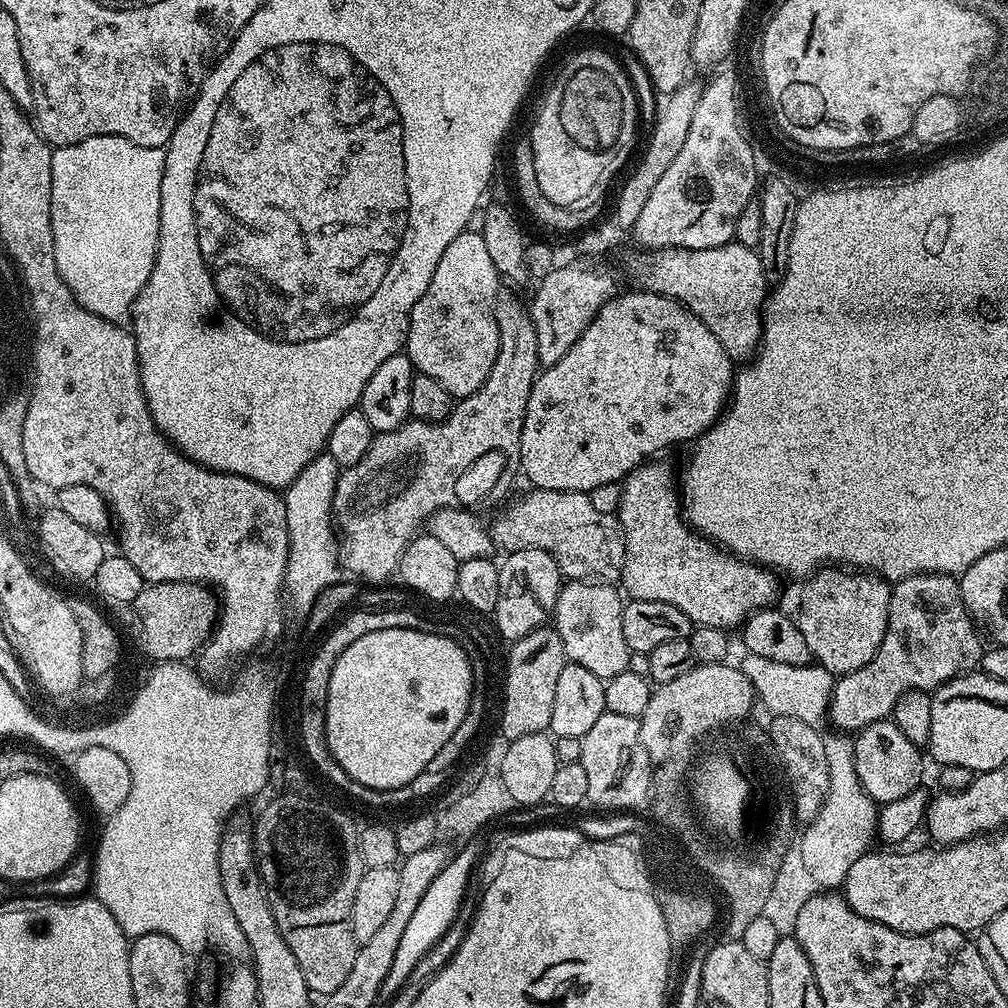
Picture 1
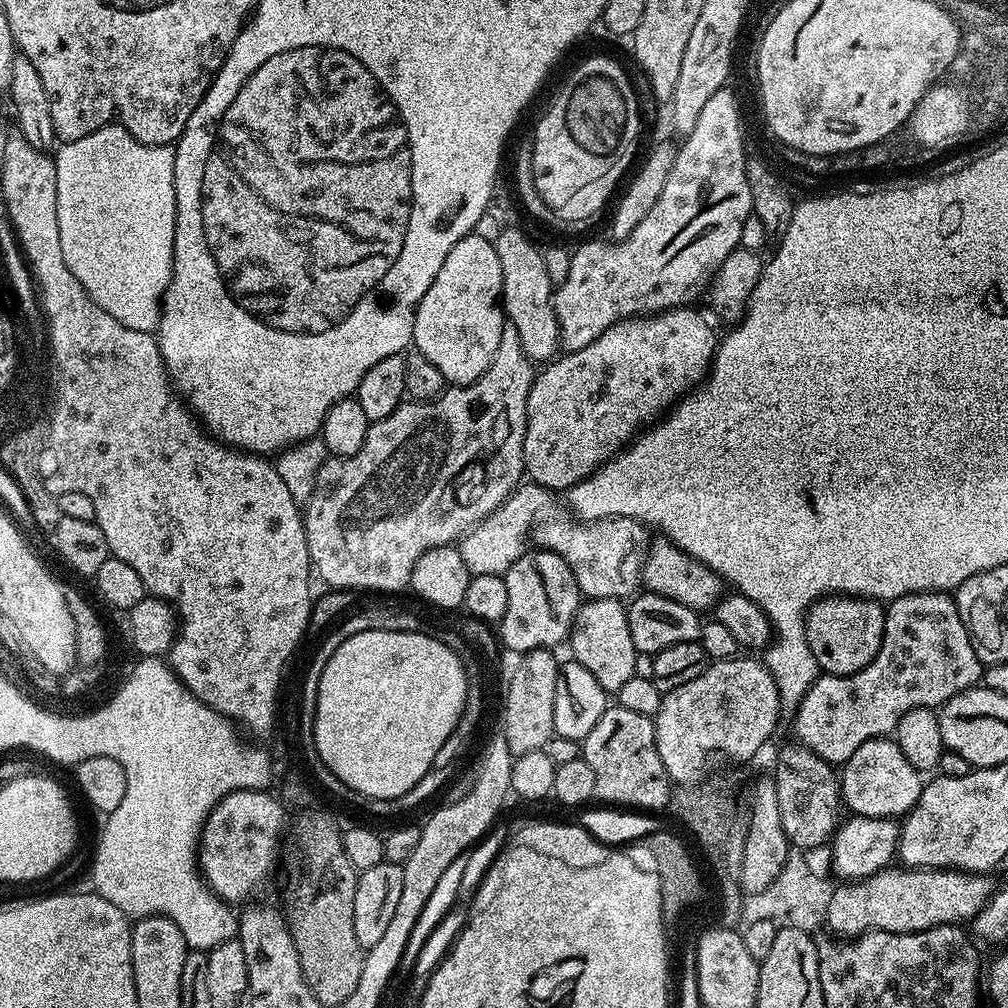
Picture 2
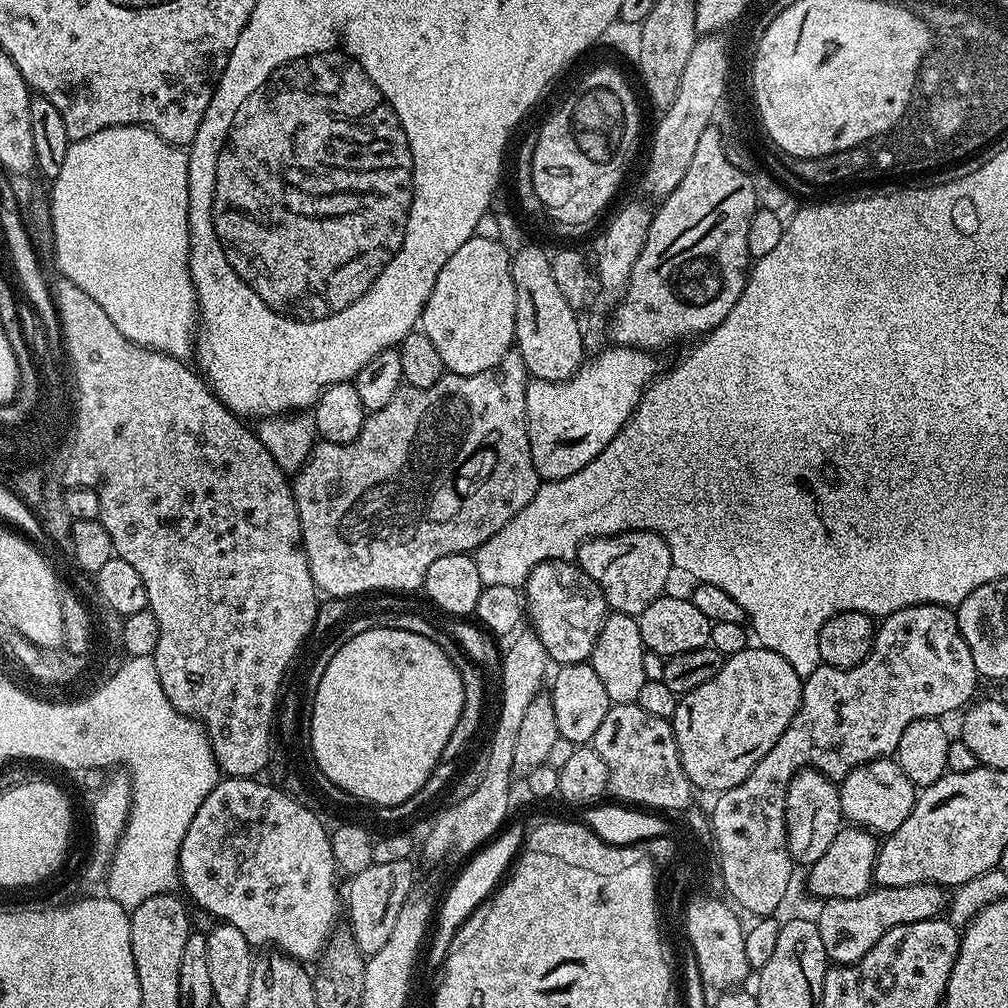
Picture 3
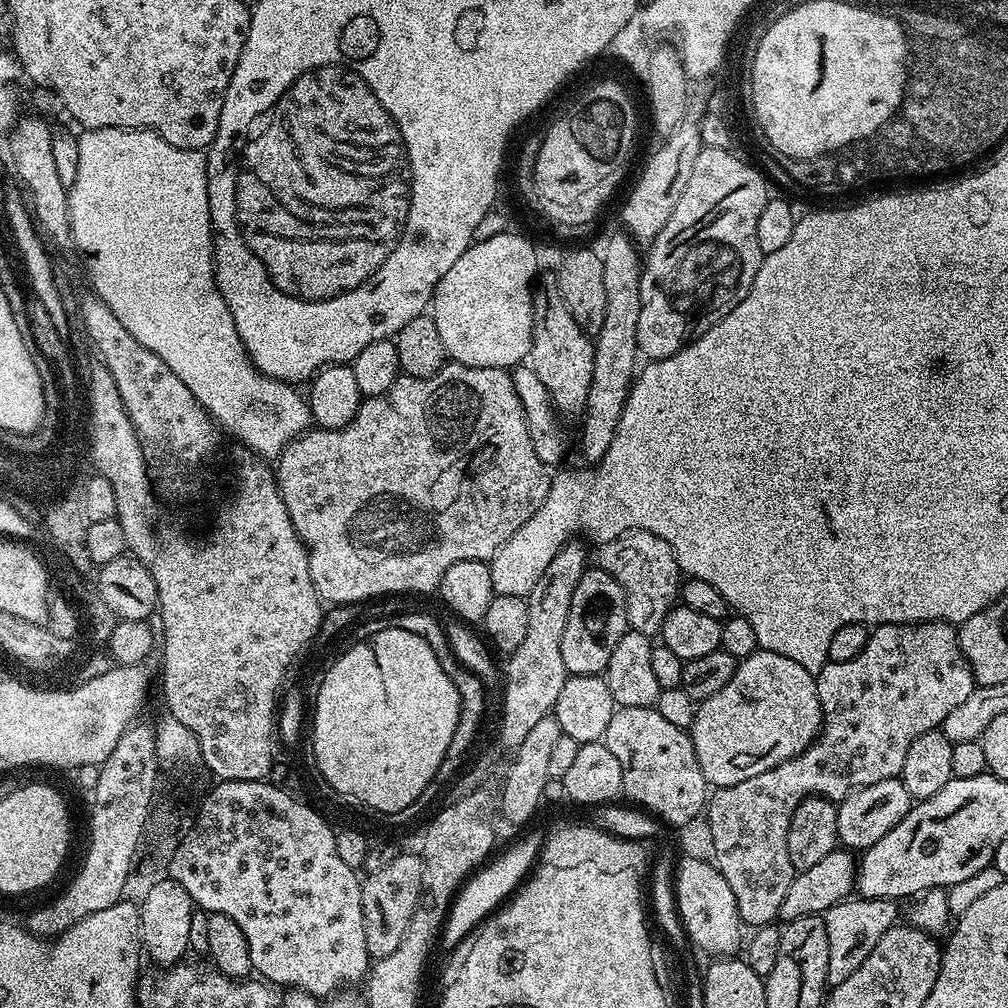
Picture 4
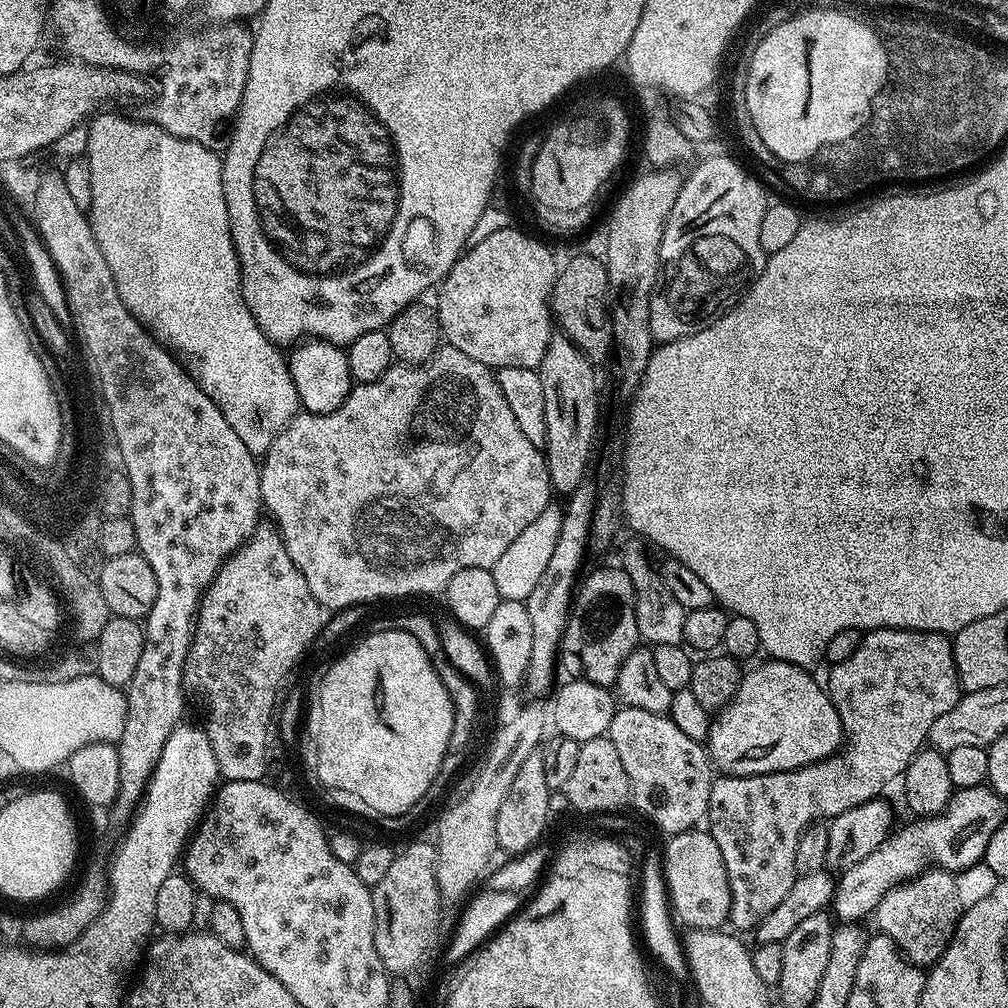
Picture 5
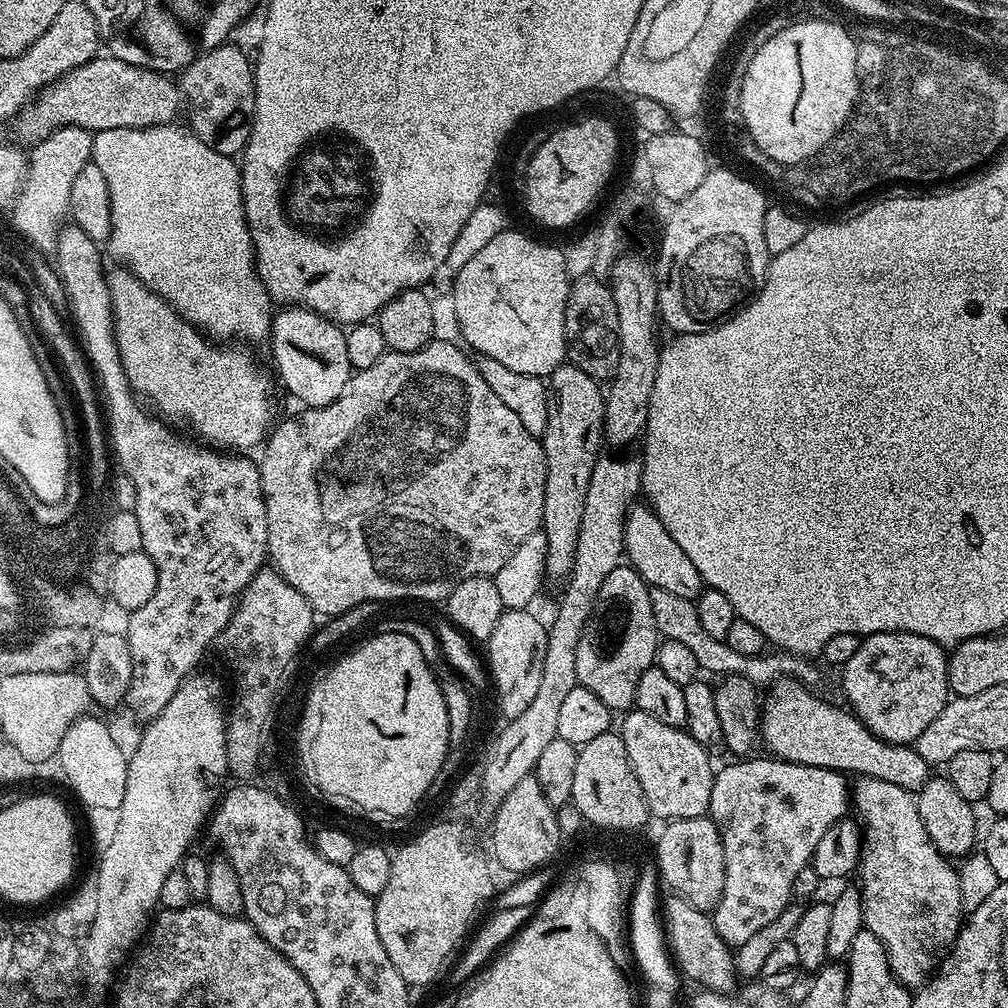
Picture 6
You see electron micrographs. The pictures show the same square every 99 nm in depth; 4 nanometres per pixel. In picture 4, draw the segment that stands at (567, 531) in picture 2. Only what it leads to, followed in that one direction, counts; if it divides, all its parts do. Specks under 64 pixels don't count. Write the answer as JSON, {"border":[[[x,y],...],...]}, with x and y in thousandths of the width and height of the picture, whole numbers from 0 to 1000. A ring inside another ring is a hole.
{"border":[[[622,528],[605,538],[594,541],[594,563],[599,563],[617,581],[621,589],[623,622],[641,632],[652,630],[661,609],[673,595],[677,568],[669,554],[669,546],[657,534],[644,528]]]}

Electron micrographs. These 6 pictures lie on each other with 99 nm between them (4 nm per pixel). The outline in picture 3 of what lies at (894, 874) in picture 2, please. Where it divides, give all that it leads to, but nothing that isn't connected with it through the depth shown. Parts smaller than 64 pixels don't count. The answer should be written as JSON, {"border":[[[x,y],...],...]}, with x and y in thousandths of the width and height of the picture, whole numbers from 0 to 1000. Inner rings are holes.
{"border":[[[904,877],[890,881],[866,880],[859,887],[851,891],[827,891],[816,894],[813,898],[813,909],[809,912],[812,927],[815,927],[815,938],[819,938],[819,946],[826,957],[846,956],[857,949],[865,941],[867,935],[875,931],[887,919],[895,919],[903,915],[930,912],[938,901],[938,885],[932,877]]]}

